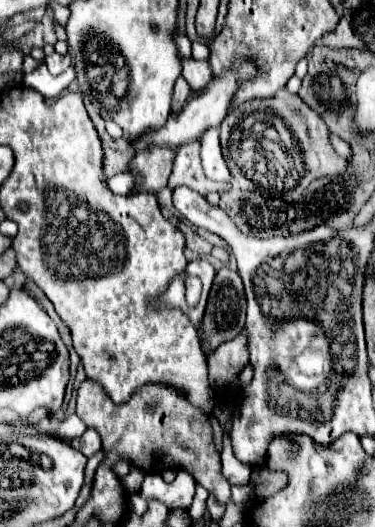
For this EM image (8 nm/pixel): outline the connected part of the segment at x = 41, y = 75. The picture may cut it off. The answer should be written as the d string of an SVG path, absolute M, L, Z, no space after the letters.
M72 64L67 69L67 75L50 75L50 71L46 69L46 65L40 65L32 71L32 75L24 75L24 85L36 89L38 93L42 93L46 99L54 99L58 97L68 85L70 81L75 79L76 72Z

